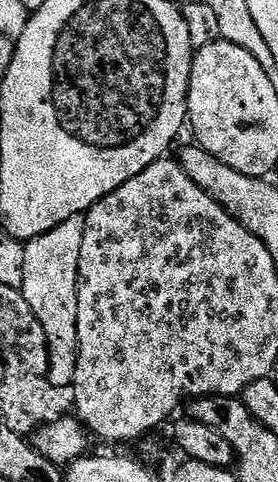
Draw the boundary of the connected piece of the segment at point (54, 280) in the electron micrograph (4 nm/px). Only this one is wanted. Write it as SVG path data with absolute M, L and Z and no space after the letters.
M84 217L68 219L45 235L24 243L23 280L20 290L43 326L49 350L49 373L53 387L72 385L78 366L79 248L83 248Z

